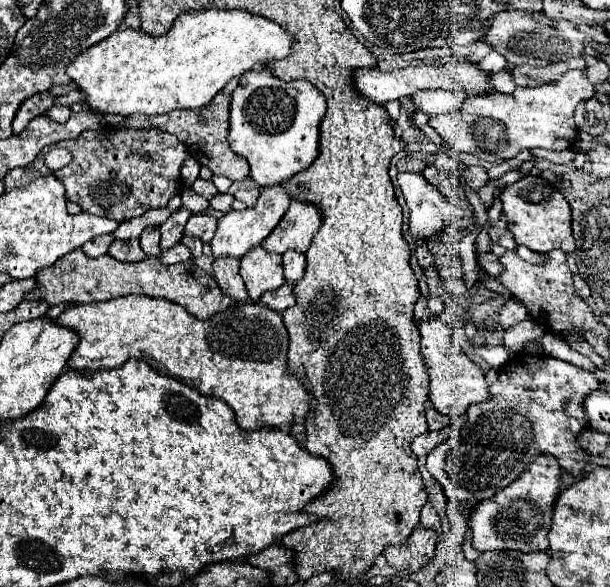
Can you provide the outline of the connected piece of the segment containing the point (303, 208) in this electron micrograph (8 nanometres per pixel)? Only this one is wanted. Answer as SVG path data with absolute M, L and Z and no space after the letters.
M292 198L286 216L282 216L282 222L278 224L278 230L274 230L274 234L270 234L270 238L266 238L262 246L274 254L284 254L290 248L306 252L320 224L322 210L316 204Z

